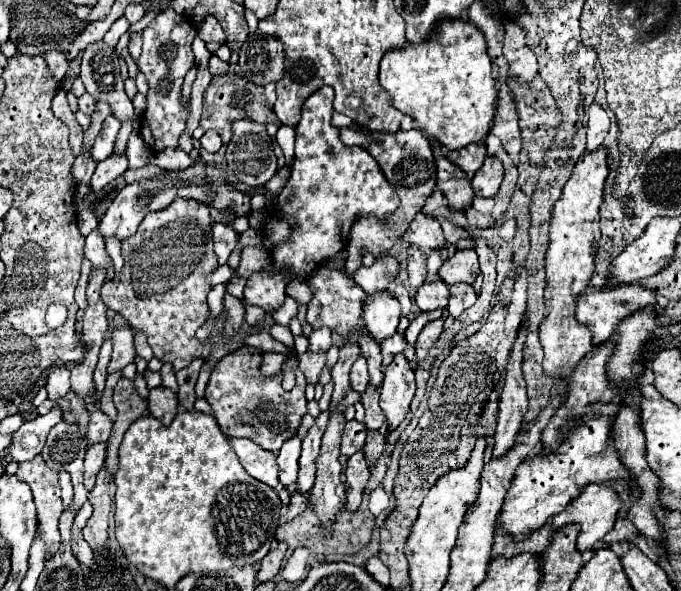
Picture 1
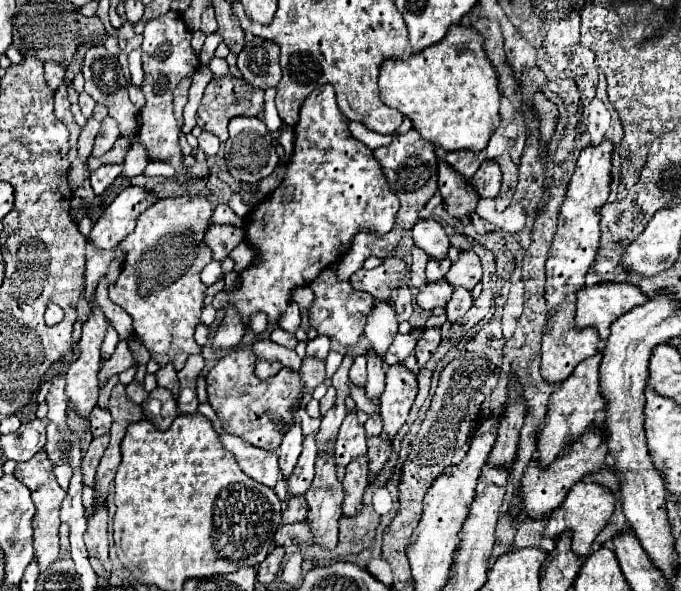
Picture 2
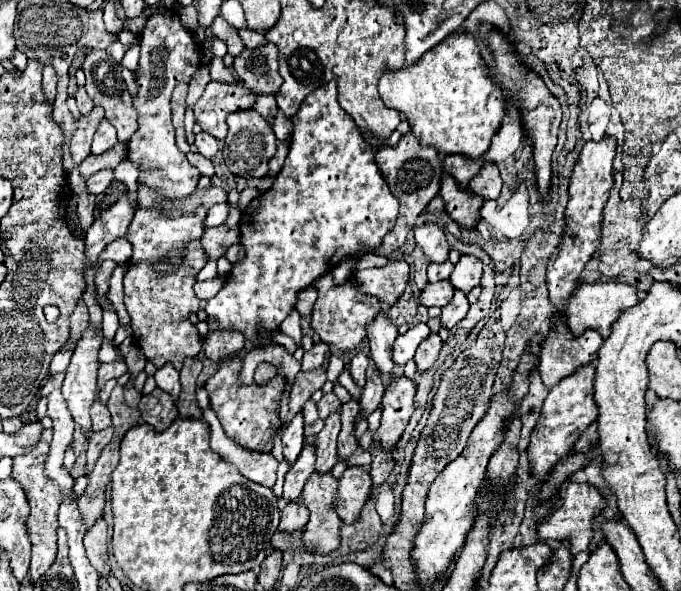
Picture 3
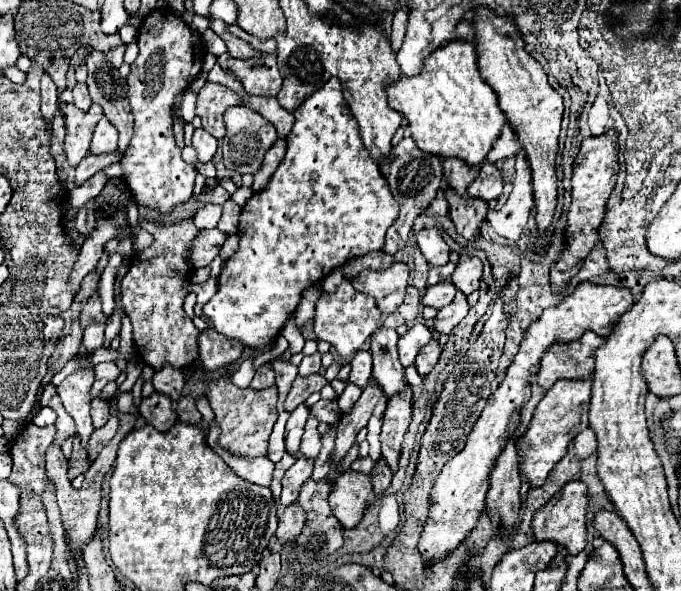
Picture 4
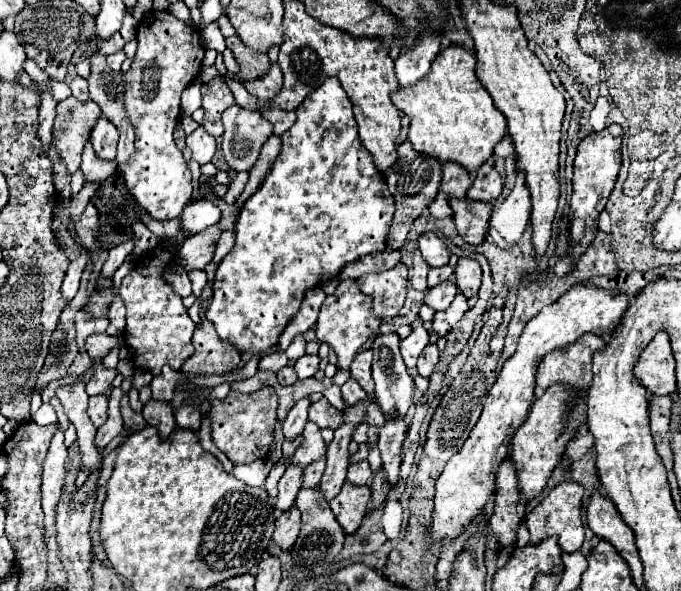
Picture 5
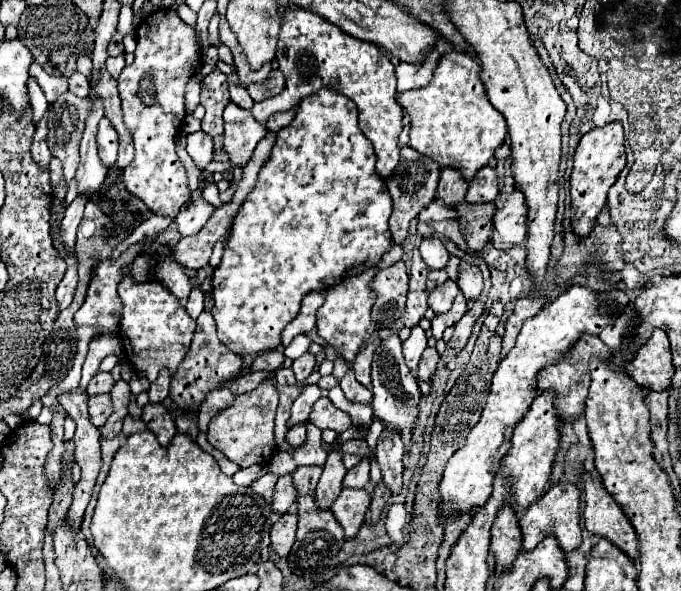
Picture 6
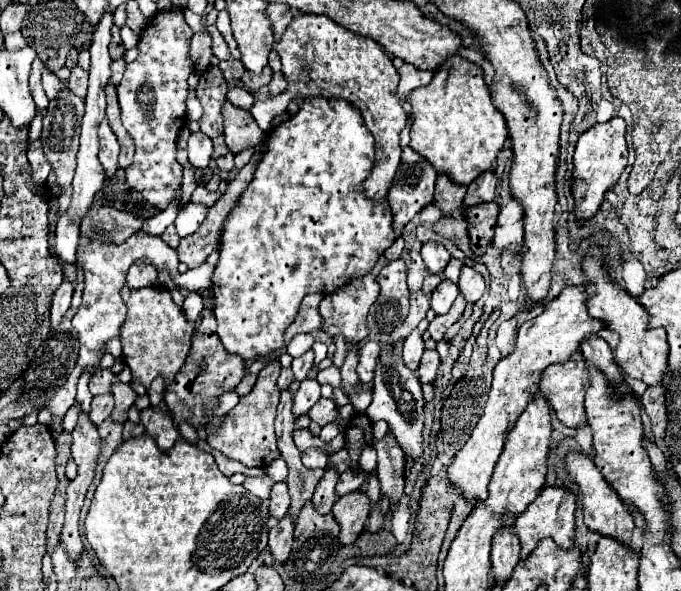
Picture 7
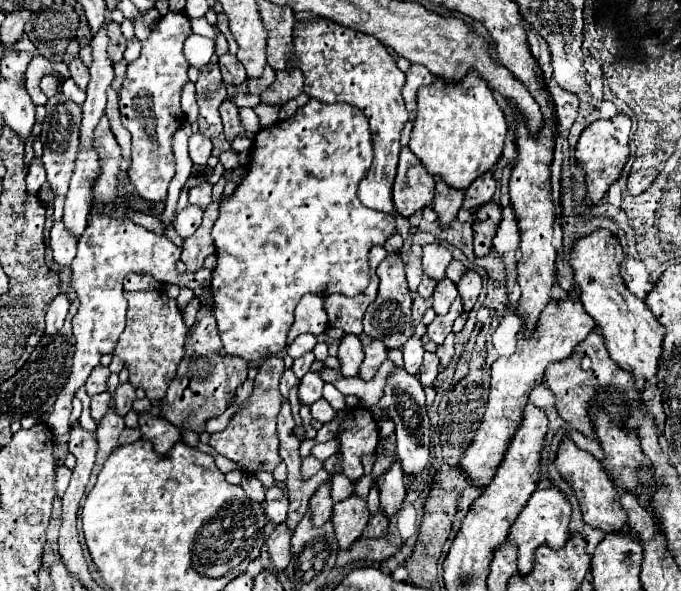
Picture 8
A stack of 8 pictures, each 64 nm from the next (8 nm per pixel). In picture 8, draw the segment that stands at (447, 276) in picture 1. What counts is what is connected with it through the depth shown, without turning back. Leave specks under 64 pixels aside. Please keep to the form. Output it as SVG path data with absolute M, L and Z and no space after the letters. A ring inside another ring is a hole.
M466 270L458 282L458 292L460 292L460 298L464 302L464 310L470 312L474 302L478 300L478 296L482 292L482 276L474 270Z

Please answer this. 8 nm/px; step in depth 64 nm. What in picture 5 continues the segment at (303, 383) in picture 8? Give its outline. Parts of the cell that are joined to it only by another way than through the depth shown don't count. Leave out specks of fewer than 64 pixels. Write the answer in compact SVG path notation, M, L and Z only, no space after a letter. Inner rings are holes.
M302 398L286 416L284 420L284 436L288 440L296 440L302 430L304 430L304 424L308 422L308 408L310 408L310 400L308 398Z

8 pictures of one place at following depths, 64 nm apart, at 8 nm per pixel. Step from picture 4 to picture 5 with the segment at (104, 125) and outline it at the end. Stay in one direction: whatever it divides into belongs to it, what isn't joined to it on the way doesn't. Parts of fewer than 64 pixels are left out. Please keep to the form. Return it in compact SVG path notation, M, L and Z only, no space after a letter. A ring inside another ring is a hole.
M100 118L92 130L92 146L98 158L114 160L116 158L116 144L118 144L118 130L112 126L110 120Z

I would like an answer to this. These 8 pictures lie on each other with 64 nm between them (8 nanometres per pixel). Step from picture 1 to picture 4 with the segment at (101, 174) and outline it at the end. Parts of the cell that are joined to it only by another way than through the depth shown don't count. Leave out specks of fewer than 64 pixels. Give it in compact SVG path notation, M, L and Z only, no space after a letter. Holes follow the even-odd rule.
M96 172L96 174L94 174L92 178L88 178L82 186L74 188L74 190L70 192L70 204L72 204L72 208L78 210L78 208L82 208L84 202L96 198L96 196L102 192L102 188L106 186L106 182L108 182L108 176L106 176L104 172Z

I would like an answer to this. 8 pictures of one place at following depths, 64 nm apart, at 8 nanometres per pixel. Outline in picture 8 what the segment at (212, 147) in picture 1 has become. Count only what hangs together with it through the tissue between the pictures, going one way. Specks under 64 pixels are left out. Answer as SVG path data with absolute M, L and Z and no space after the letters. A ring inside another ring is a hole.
M192 134L190 136L190 160L198 166L206 166L210 154L212 154L212 142L202 134Z

